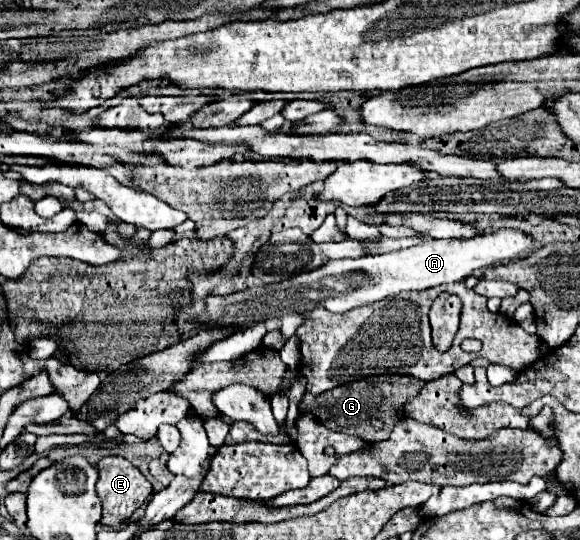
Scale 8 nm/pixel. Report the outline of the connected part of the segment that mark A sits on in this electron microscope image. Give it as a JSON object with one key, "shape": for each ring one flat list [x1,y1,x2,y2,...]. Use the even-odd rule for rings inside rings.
{"shape":[[500,228,492,234,478,234,474,238,450,238,450,240,424,240,418,246,378,254,378,256,364,256,358,260,332,260,324,266,302,272,292,280,284,280,278,284,254,286,230,296,208,296,206,298,206,312,194,314,188,320,204,322,204,324,218,324,218,326,252,326,256,322,264,322,268,318,282,318,286,312,304,312,316,306,324,306,336,314,348,312,362,304,372,304,386,296,396,296,408,290,424,290,440,284,452,284,474,276,474,272,486,270,494,264,506,264,518,258,526,258,536,250,534,238,522,230,514,228],[344,274,344,280,338,276]]}

